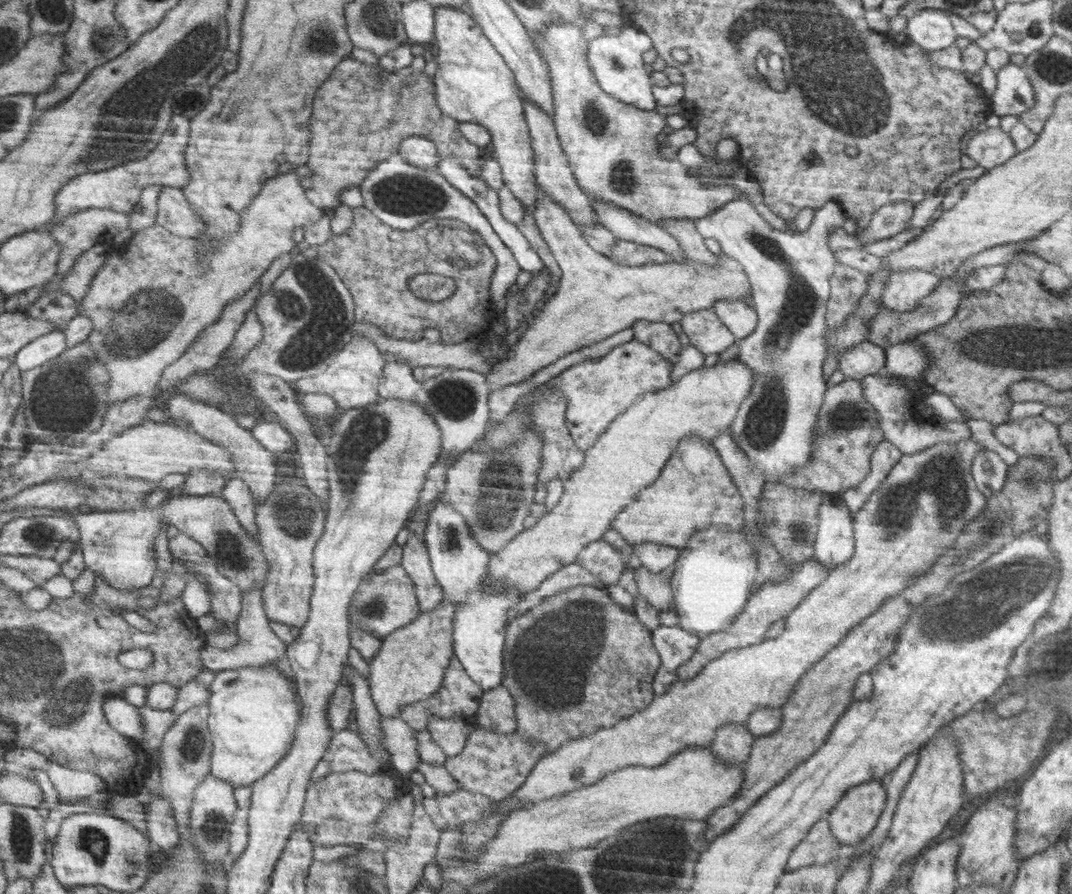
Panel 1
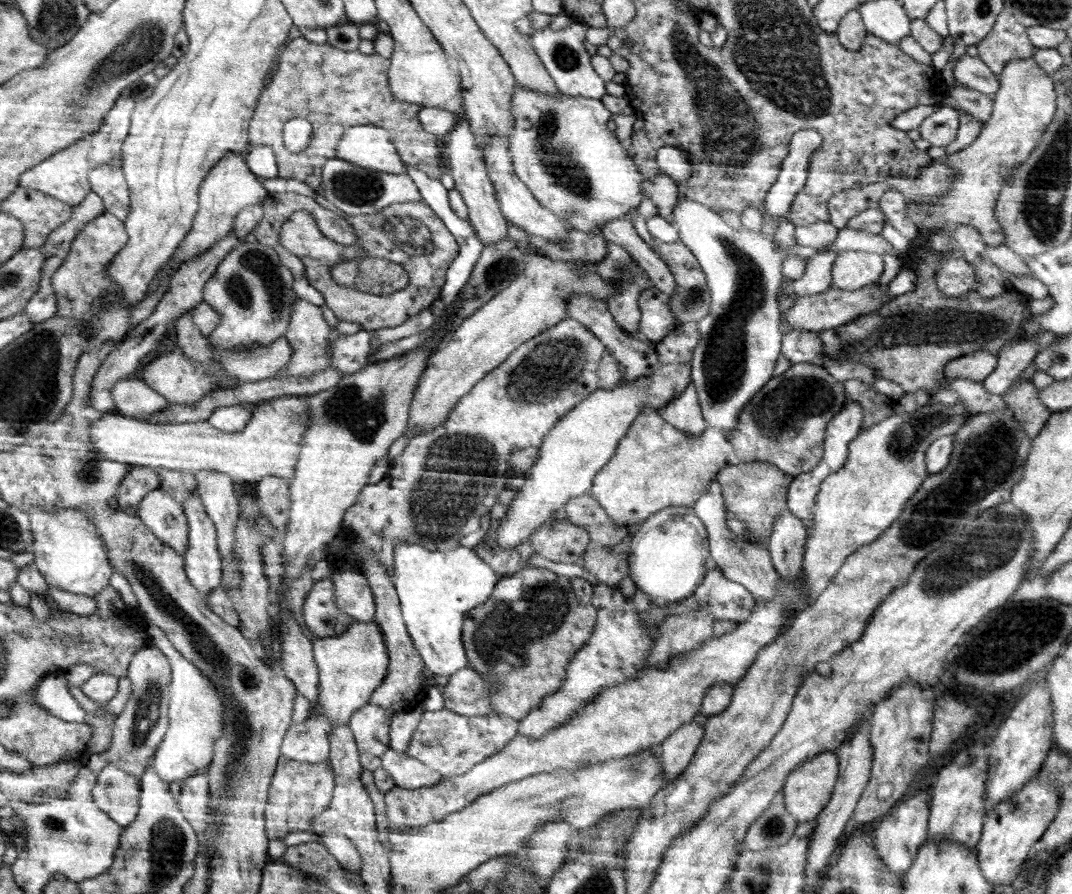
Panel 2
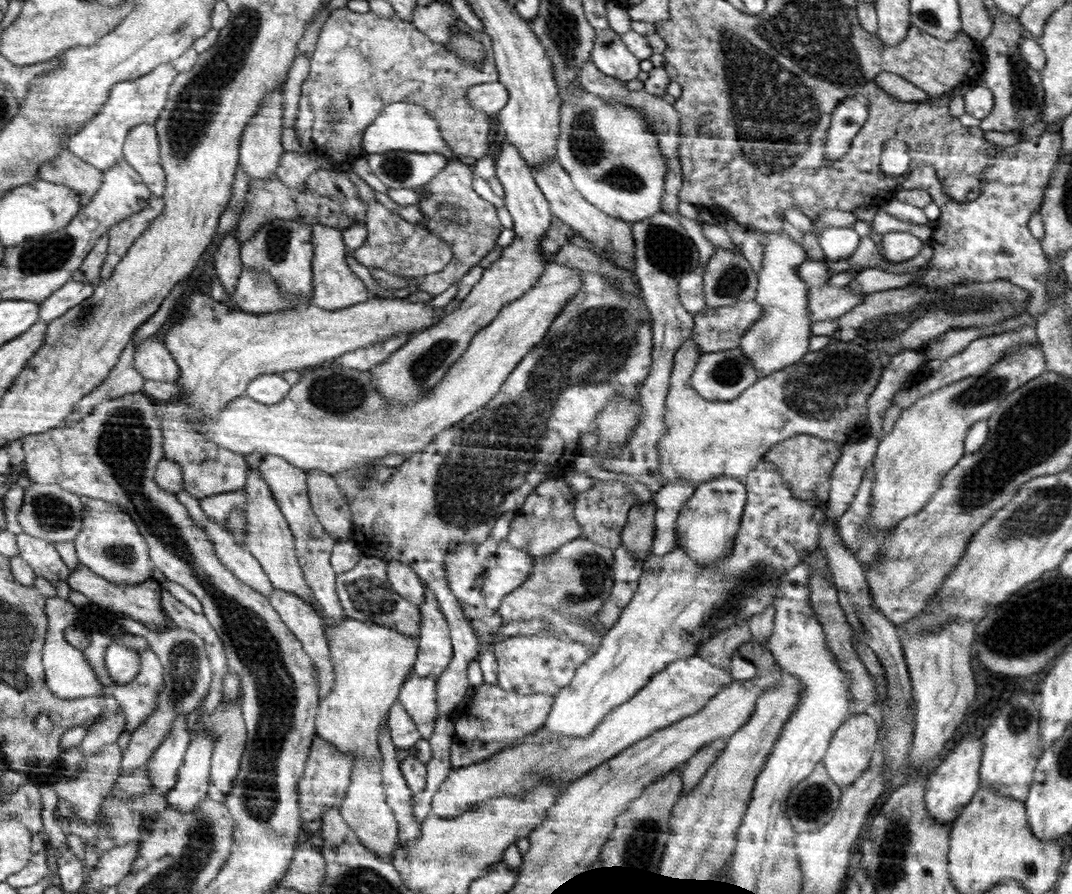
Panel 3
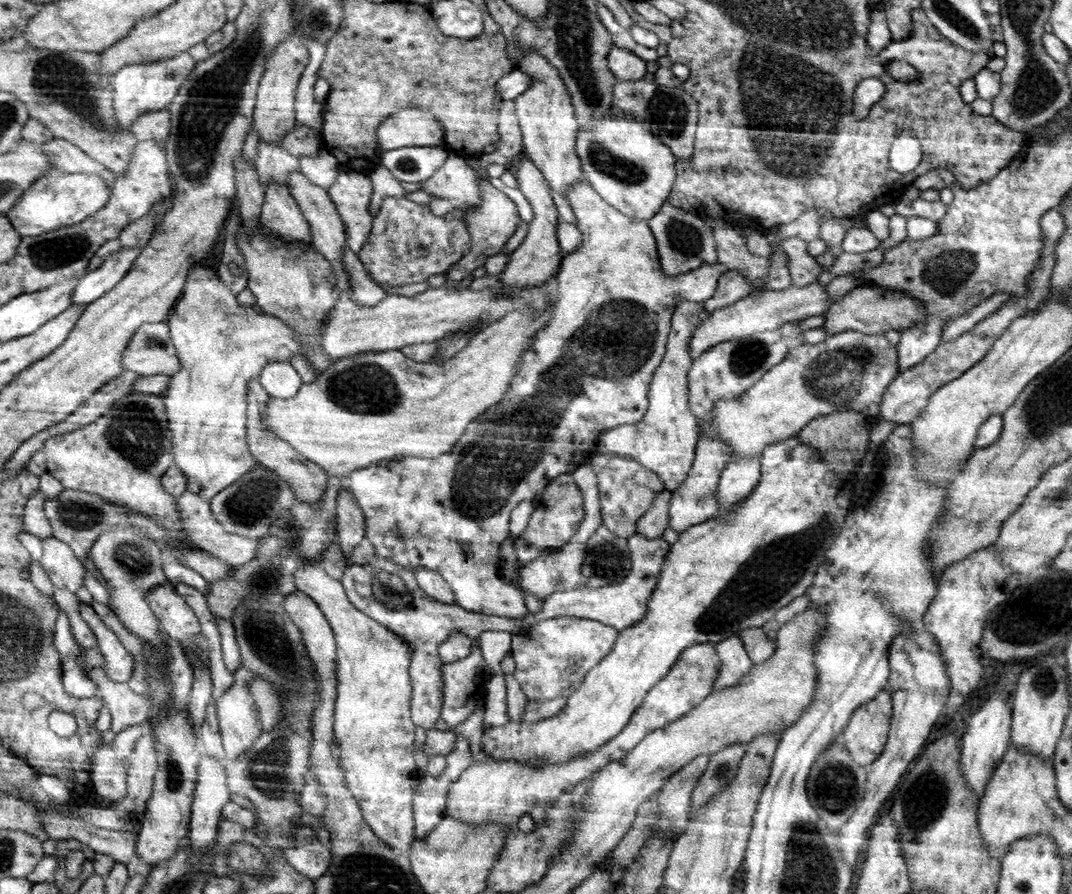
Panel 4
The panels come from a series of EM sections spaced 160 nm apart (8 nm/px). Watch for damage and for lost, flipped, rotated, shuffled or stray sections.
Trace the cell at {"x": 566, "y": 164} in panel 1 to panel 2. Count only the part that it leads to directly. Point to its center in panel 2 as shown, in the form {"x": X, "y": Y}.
{"x": 519, "y": 206}

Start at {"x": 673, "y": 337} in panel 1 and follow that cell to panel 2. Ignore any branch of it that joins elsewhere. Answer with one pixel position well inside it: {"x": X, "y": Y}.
{"x": 593, "y": 313}

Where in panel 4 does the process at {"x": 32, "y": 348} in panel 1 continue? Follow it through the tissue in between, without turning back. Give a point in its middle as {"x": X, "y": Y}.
{"x": 96, "y": 284}

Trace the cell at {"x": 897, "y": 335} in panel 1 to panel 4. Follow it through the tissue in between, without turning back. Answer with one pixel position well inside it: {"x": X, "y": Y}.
{"x": 764, "y": 310}

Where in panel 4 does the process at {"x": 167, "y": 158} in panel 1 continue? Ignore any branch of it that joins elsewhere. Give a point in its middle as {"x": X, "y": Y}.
{"x": 141, "y": 88}

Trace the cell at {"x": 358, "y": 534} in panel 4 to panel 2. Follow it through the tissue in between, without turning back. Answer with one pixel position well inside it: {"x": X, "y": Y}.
{"x": 273, "y": 495}

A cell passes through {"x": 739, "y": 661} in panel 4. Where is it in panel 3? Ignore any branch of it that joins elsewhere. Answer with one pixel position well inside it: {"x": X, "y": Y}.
{"x": 719, "y": 650}

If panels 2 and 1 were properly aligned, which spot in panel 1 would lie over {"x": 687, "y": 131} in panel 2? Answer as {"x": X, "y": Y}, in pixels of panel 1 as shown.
{"x": 739, "y": 148}

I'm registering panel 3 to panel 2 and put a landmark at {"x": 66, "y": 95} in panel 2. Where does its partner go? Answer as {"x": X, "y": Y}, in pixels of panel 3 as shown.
{"x": 105, "y": 70}

